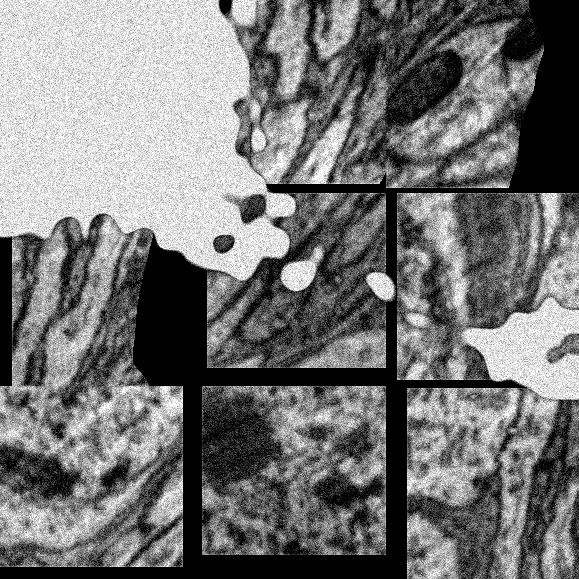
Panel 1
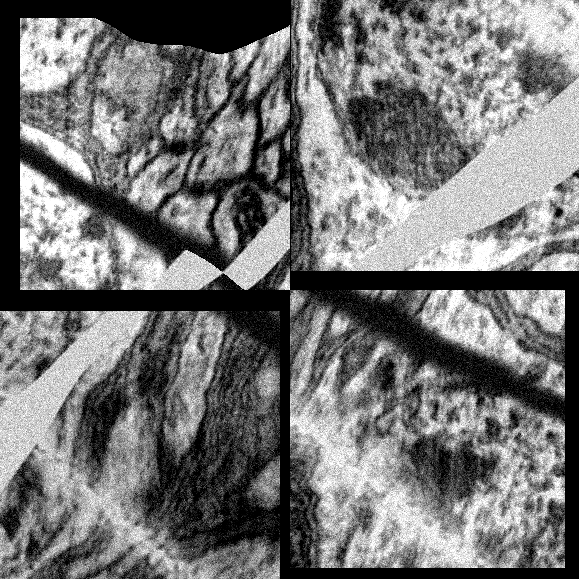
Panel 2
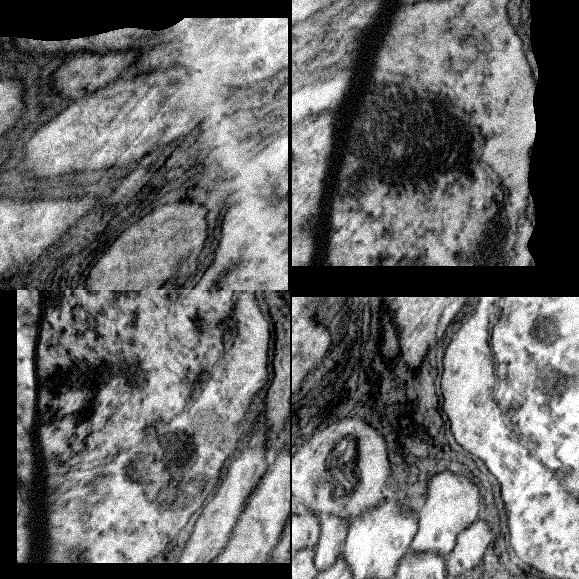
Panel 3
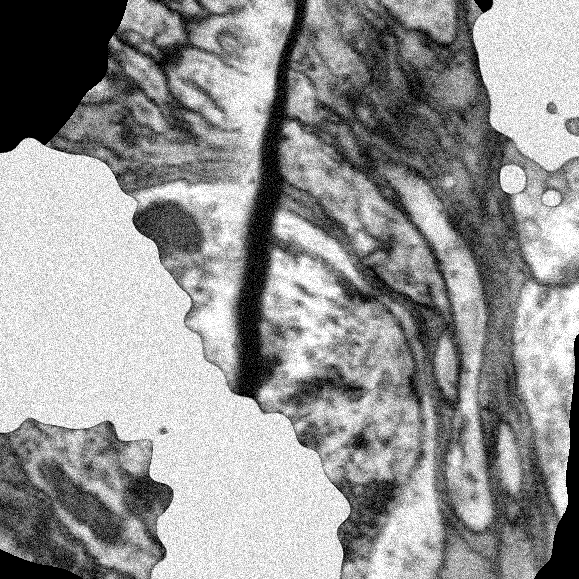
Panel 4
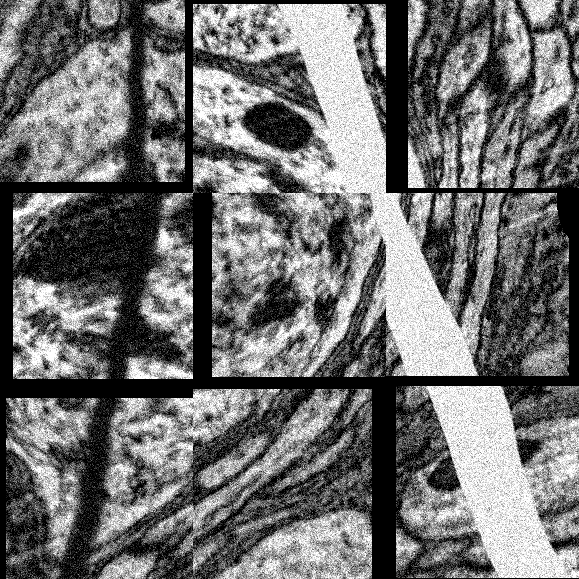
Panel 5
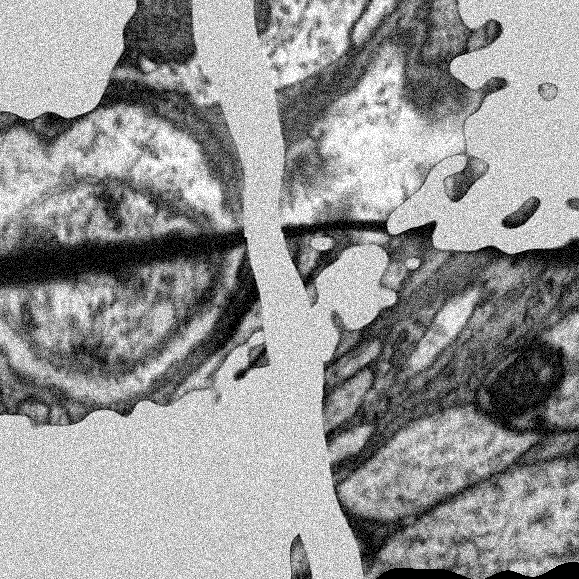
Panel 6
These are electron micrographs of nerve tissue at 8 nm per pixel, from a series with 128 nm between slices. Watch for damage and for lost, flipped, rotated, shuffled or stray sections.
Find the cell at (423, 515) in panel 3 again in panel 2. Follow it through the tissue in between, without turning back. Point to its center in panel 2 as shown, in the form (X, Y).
(165, 177)

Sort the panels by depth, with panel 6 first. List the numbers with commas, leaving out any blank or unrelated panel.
6, 1, 5, 4, 2, 3

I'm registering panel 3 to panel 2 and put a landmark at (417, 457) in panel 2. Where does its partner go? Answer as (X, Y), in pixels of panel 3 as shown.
(142, 378)

